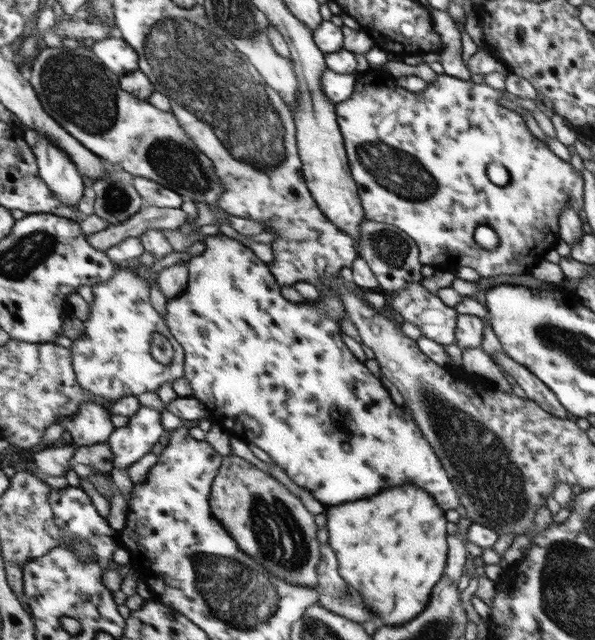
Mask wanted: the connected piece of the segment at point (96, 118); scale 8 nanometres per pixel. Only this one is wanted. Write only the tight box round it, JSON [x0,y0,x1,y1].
[30,46,224,204]

